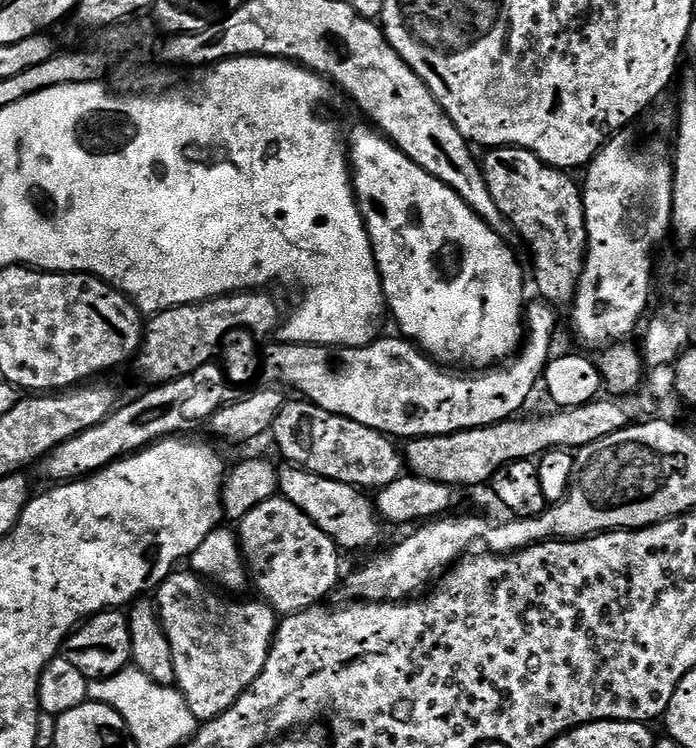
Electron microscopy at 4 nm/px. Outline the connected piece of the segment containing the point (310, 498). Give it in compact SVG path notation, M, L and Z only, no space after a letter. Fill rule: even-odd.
M284 466L279 469L280 491L283 499L294 502L298 510L302 510L316 525L327 534L341 550L347 548L368 548L380 536L382 521L375 514L371 499L368 500L363 491L346 482L334 482L330 478L322 478L318 474L308 472L304 468Z

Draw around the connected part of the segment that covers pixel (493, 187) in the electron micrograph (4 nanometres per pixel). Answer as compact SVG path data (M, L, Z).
M490 148L483 153L482 167L484 169L484 177L486 178L486 186L490 186L490 198L494 202L494 206L498 206L498 210L502 210L502 214L508 219L508 223L512 225L515 235L521 236L528 243L528 248L532 251L532 272L530 268L530 276L536 279L536 288L541 292L543 299L553 306L571 305L576 299L576 288L580 284L580 275L584 269L584 257L588 251L588 235L586 234L586 222L584 221L584 198L582 188L579 183L576 184L571 180L569 173L563 168L555 168L546 162L542 162L542 158L538 158L530 150L525 148Z

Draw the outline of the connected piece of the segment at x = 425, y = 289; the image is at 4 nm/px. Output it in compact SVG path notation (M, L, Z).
M367 126L368 128L356 128L352 132L352 137L347 137L346 144L350 149L350 171L352 173L352 190L356 194L356 204L360 208L360 213L364 219L364 227L368 230L368 237L372 240L372 253L376 255L376 265L380 271L380 281L384 283L384 299L386 301L387 311L392 312L392 316L396 319L396 324L399 335L403 339L411 340L415 343L420 351L432 357L437 364L441 366L464 366L460 364L468 363L467 367L472 370L483 370L496 365L513 357L520 351L526 335L526 299L524 300L524 276L526 280L526 272L520 269L520 264L516 261L516 256L512 253L512 248L508 245L509 241L505 237L499 236L490 226L486 226L486 222L482 218L478 218L478 214L474 214L474 210L470 210L470 206L466 202L462 202L462 198L458 198L458 194L454 194L454 190L450 190L450 186L446 186L442 182L438 182L438 178L434 178L430 174L426 174L426 170L422 170L422 166L418 166L410 158L406 158L406 154L402 154L392 141L385 138L375 127Z

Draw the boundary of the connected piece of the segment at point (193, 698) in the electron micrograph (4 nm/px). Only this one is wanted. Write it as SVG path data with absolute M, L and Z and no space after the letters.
M173 571L158 585L154 603L166 638L170 638L170 650L174 650L175 687L186 698L190 714L203 722L230 710L258 678L276 636L278 613L256 598L229 598L195 572L180 571Z

